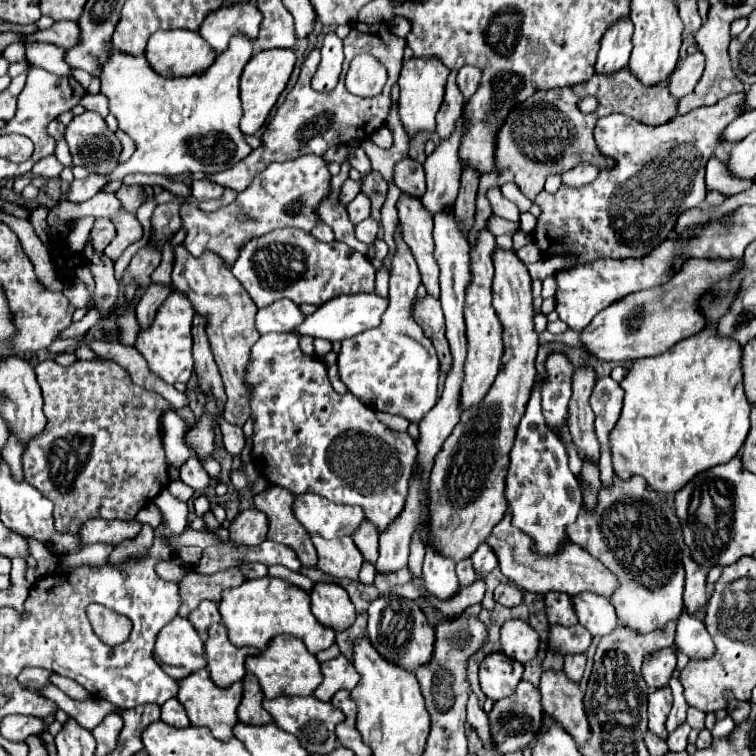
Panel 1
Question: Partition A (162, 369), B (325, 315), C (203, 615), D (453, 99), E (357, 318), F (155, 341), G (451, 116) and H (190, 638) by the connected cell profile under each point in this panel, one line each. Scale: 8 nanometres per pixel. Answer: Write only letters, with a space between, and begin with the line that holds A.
A F
B E
C
D G
H

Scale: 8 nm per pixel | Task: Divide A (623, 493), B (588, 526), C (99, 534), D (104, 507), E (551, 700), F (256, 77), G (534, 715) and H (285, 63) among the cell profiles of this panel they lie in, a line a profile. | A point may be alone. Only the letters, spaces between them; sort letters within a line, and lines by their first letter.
A B
C
D
E
F H
G

